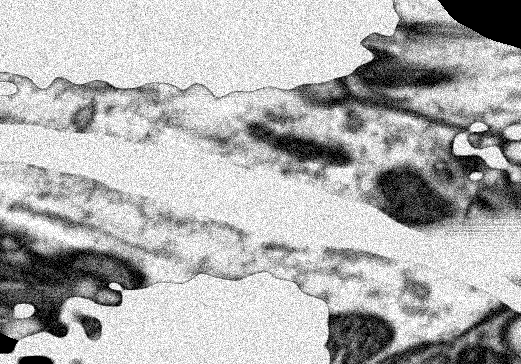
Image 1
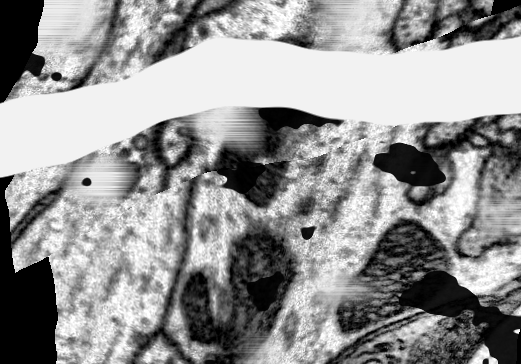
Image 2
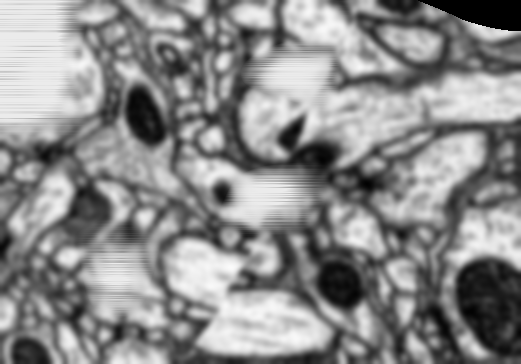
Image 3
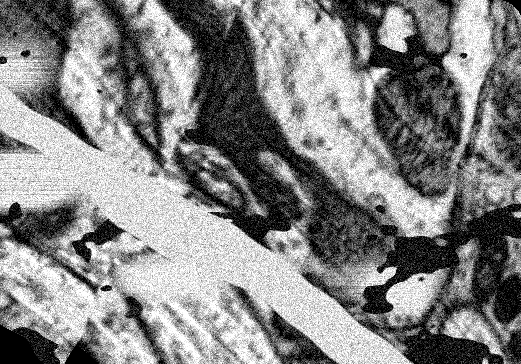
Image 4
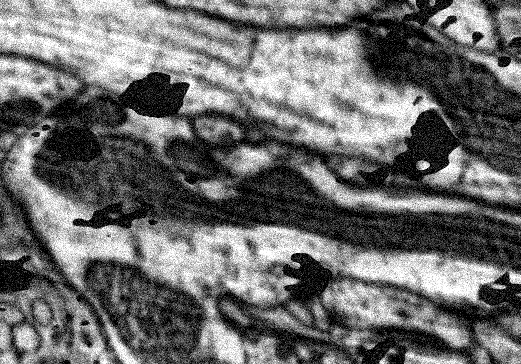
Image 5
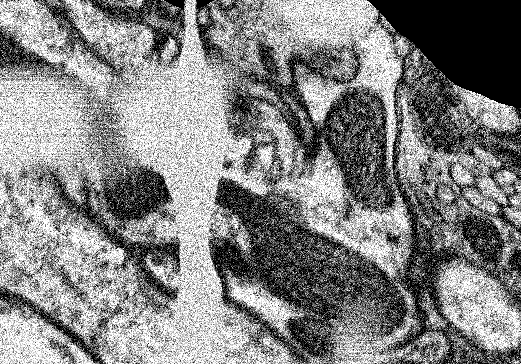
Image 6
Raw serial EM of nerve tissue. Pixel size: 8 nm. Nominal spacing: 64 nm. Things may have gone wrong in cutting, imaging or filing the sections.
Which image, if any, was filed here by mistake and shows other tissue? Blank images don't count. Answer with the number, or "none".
3

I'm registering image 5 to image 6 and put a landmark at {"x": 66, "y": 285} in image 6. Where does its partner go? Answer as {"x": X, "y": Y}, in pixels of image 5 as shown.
{"x": 303, "y": 73}

